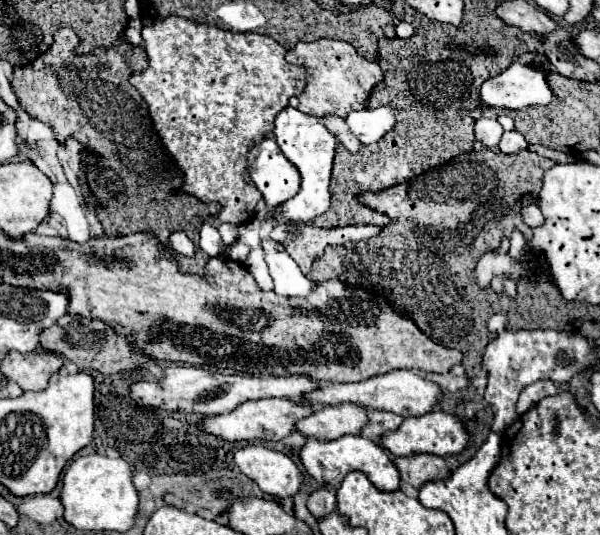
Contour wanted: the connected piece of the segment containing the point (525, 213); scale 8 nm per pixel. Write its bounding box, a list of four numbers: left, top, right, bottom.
[521,205,543,227]

